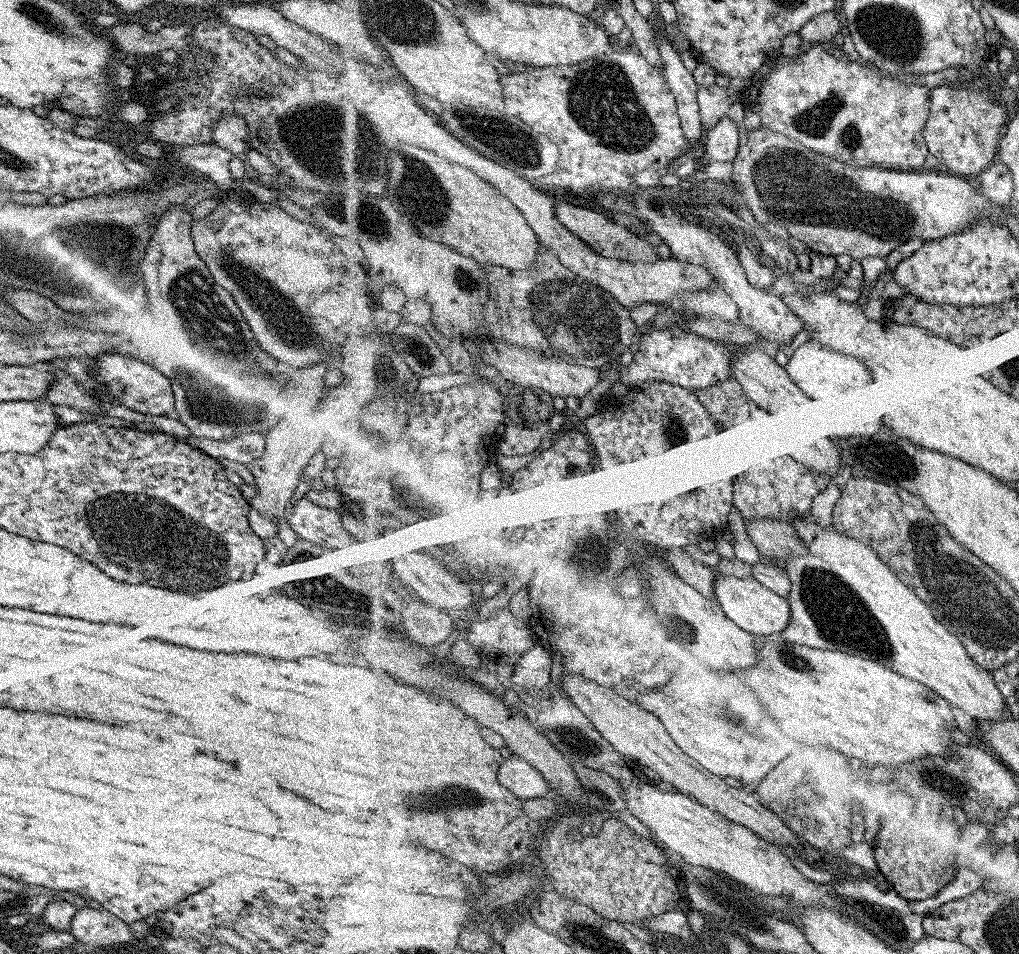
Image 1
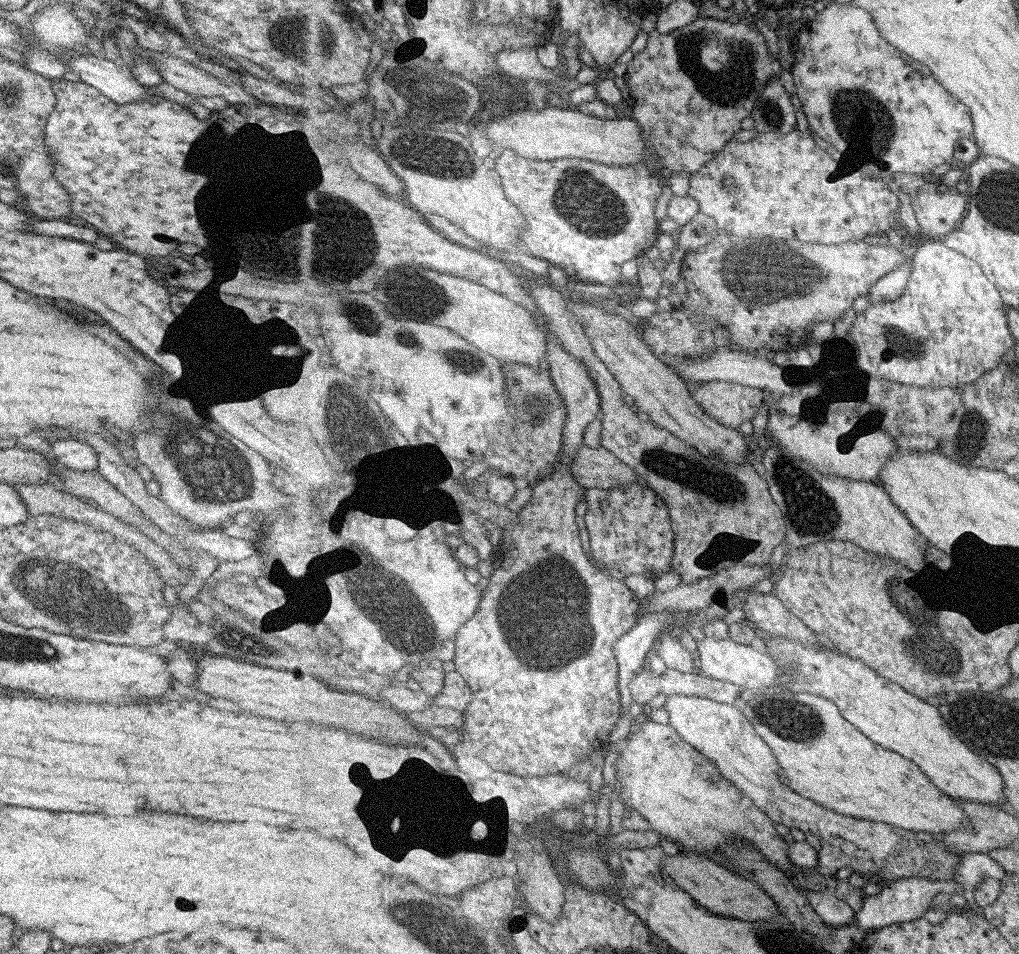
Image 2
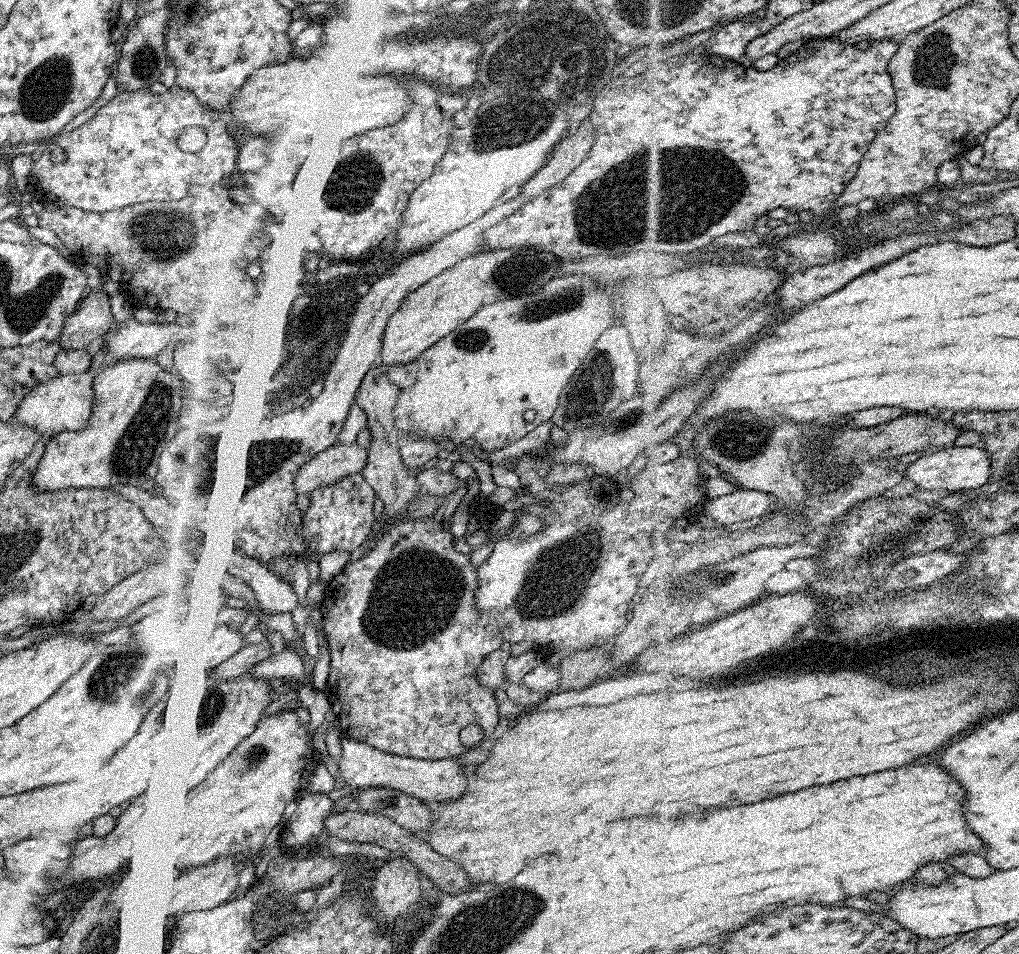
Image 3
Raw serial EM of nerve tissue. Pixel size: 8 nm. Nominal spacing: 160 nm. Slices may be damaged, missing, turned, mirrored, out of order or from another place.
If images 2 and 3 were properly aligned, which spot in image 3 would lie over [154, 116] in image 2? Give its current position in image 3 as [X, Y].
[796, 84]

